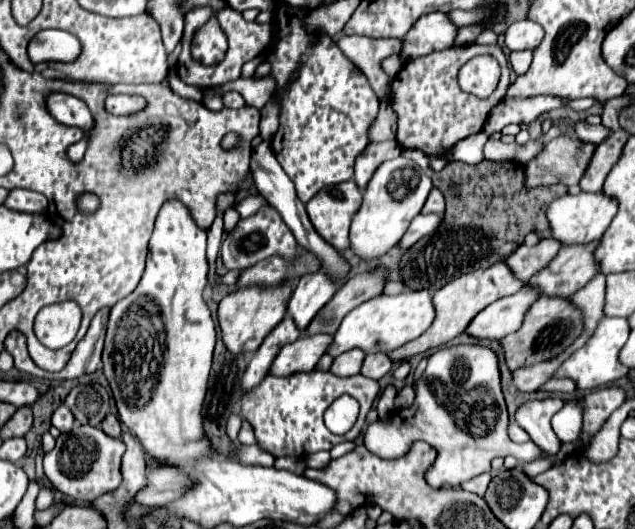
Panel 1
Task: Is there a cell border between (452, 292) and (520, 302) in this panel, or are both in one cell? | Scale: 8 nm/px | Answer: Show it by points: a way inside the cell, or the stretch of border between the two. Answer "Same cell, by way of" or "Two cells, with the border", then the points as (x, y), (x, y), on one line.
Two cells, with the border (464, 332), (469, 323), (487, 305), (491, 305), (491, 303), (503, 297), (518, 293), (524, 288), (524, 285)

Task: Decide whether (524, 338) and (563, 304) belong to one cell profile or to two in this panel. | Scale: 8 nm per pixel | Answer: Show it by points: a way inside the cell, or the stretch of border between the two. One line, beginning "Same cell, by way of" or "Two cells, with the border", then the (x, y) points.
Same cell, by way of (544, 320)

